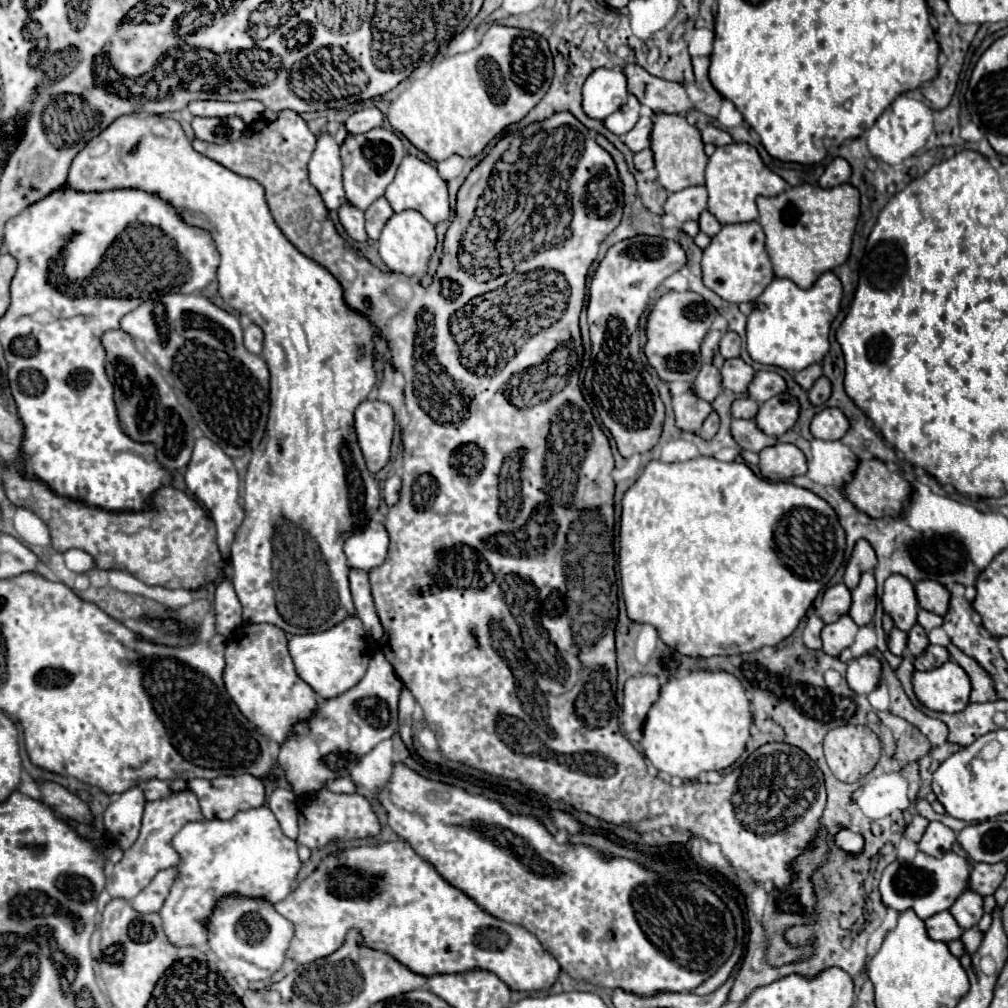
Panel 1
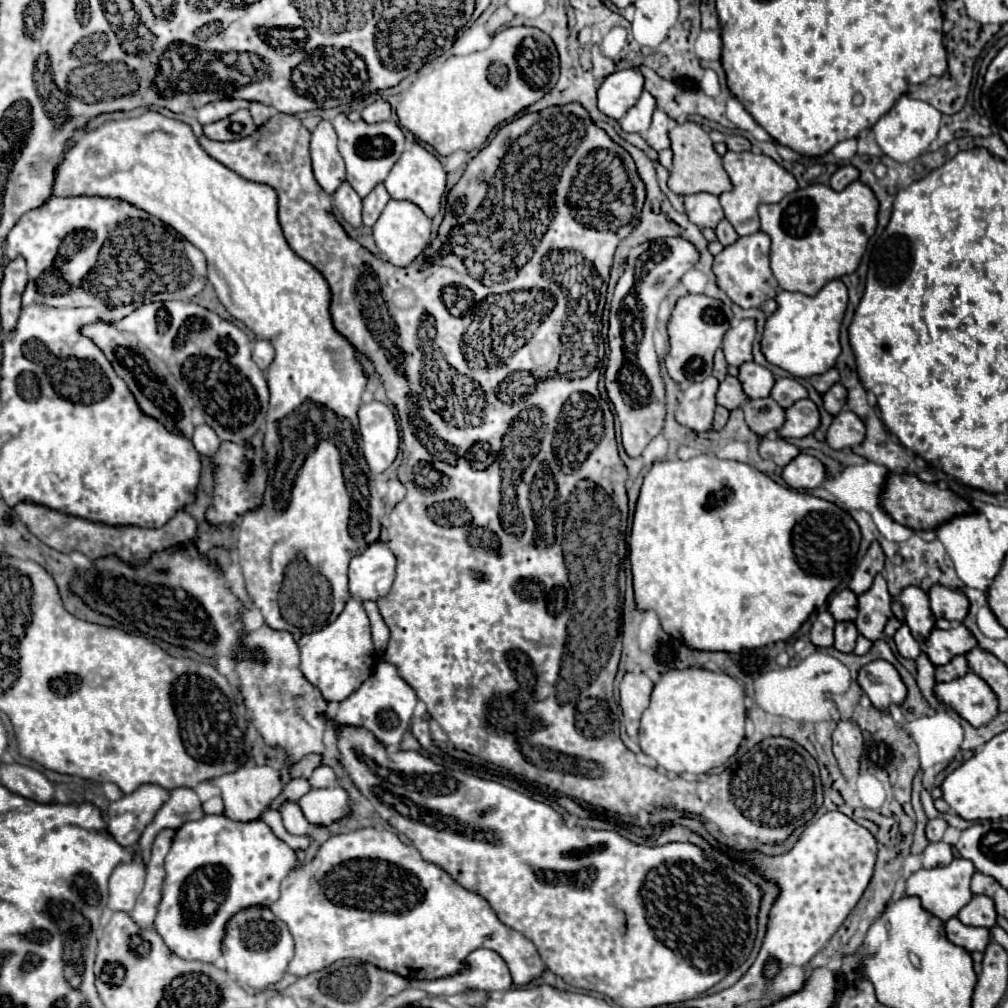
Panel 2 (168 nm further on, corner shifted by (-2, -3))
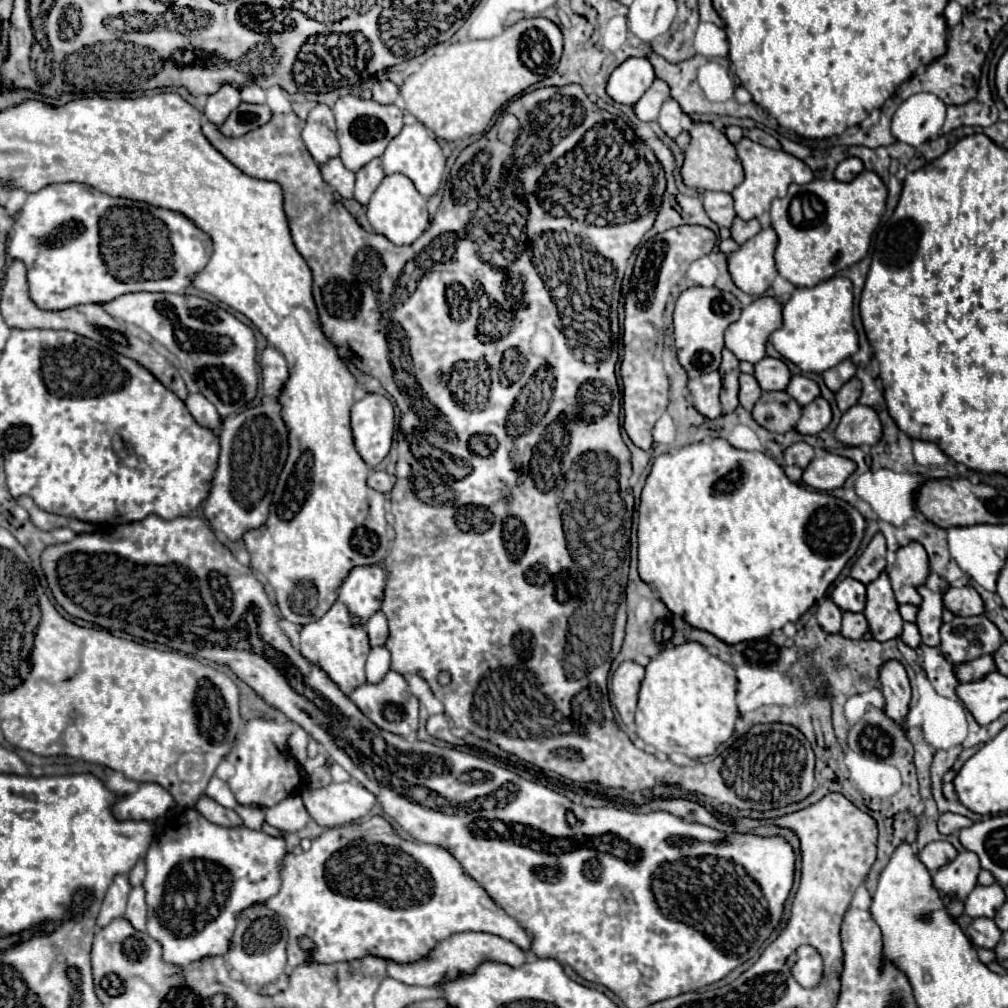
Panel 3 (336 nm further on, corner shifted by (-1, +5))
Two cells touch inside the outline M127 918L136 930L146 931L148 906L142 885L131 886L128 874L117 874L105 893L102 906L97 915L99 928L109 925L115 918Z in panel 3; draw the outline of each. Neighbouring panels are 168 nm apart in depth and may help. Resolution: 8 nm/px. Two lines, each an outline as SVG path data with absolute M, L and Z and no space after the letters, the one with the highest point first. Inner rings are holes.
M117 874L113 877L113 883L105 893L99 915L97 915L96 924L99 928L108 926L109 922L115 918L124 917L131 890L128 874Z
M142 885L132 887L124 918L127 918L136 930L146 931L148 906L146 906L146 893Z

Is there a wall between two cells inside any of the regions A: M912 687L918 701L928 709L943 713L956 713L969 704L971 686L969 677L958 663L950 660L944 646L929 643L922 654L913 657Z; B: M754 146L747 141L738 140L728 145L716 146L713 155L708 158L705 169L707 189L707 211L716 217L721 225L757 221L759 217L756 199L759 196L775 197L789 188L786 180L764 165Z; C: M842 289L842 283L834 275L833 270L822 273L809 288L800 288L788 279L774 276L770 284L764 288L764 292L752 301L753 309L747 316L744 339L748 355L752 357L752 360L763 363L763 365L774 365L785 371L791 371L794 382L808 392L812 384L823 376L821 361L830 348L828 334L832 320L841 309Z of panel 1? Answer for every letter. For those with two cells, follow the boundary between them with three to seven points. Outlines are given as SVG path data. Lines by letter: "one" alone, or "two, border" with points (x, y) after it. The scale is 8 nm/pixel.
A: two, border (949, 660), (928, 670), (915, 670)
B: one
C: two, border (820, 364), (808, 364), (793, 374)

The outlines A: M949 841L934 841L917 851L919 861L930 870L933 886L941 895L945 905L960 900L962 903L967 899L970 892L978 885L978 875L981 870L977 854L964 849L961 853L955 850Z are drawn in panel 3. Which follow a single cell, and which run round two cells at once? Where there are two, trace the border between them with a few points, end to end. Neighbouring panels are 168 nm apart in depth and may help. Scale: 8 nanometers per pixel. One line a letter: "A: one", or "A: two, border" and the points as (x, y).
A: two, border (958, 853), (950, 861), (931, 873)

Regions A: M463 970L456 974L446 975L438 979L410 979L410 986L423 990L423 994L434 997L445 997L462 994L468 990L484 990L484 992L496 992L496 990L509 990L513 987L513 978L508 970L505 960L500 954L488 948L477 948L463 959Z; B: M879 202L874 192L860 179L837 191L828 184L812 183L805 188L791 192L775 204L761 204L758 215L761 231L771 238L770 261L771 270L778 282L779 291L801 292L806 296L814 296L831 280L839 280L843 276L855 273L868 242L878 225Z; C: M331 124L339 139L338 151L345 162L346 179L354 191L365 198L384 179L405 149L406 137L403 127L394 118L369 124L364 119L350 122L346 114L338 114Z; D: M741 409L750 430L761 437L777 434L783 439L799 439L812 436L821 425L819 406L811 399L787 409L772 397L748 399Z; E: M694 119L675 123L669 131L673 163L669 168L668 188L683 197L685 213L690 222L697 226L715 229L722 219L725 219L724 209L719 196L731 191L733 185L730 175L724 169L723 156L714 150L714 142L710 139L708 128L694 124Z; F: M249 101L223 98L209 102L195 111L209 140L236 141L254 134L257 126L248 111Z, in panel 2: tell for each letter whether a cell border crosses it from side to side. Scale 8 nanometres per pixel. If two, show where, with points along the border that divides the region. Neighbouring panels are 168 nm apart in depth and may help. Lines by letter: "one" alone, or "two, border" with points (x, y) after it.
A: one
B: one
C: one
D: two, border (786, 409), (784, 421), (776, 433)
E: two, border (718, 196), (714, 193), (699, 191), (697, 193), (689, 193), (683, 197)
F: two, border (246, 109), (240, 108), (230, 115), (204, 126)

